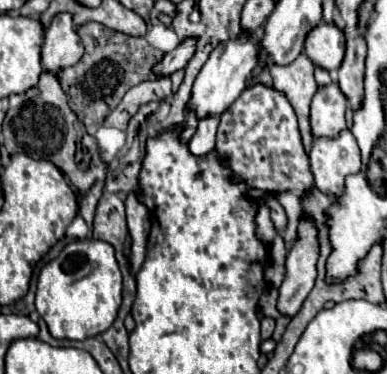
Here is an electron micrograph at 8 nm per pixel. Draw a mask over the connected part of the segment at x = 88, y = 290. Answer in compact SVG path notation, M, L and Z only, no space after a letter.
M87 239L69 243L57 259L49 261L37 279L35 307L45 319L49 333L55 339L83 341L107 331L121 307L121 271L115 261L115 251L109 243Z

